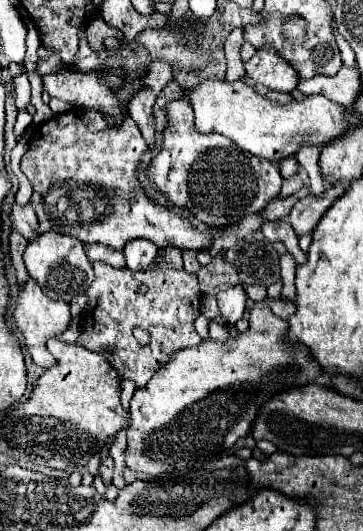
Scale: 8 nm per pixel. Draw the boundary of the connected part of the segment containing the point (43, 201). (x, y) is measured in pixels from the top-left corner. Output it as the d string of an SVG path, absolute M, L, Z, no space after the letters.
M74 108L70 112L56 114L48 122L34 128L30 142L28 142L28 152L24 154L20 166L34 188L30 204L34 206L36 216L38 216L38 224L40 224L38 234L54 230L60 234L70 234L84 244L100 242L100 244L112 246L114 250L122 250L126 242L136 240L136 238L150 240L158 248L168 248L168 246L176 246L180 250L208 248L210 238L206 234L198 232L180 214L152 204L146 198L144 190L138 188L134 172L136 172L140 156L144 154L148 144L142 138L140 128L130 118L130 114L124 110L122 116L124 116L122 122L110 126L104 118L104 112L92 110L92 108L88 108L88 110Z

